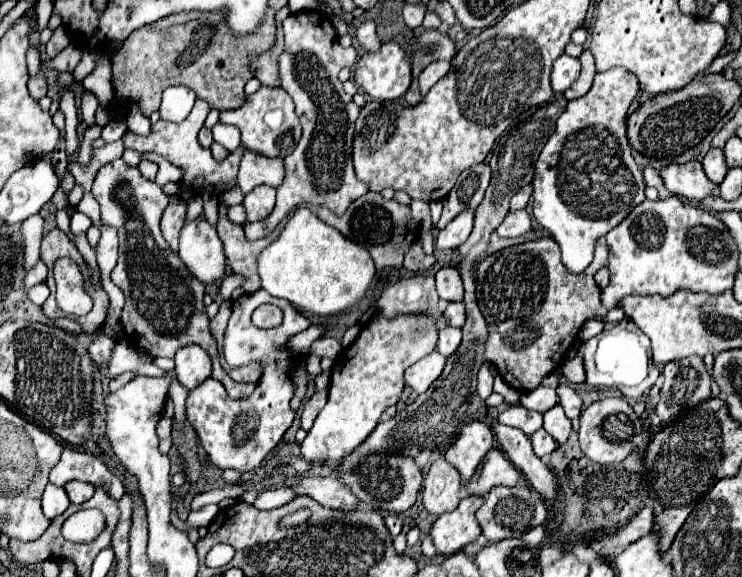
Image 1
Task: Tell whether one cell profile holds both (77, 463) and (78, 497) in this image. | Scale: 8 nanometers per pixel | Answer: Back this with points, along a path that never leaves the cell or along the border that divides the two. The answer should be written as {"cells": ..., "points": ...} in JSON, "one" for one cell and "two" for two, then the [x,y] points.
{"cells":"two","points":[[64,486],[69,481],[84,481],[92,483],[94,486],[96,486]]}

